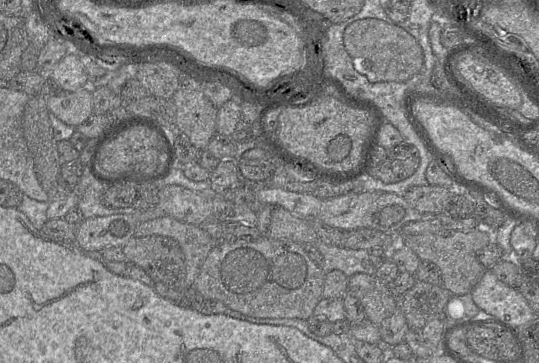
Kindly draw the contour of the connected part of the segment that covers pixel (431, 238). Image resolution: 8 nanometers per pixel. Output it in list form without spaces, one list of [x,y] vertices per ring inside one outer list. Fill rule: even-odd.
[[[478,227],[469,232],[437,232],[404,236],[399,244],[410,248],[421,261],[434,263],[440,270],[442,286],[452,295],[471,293],[485,269],[477,259],[477,252],[492,242],[492,232]]]

